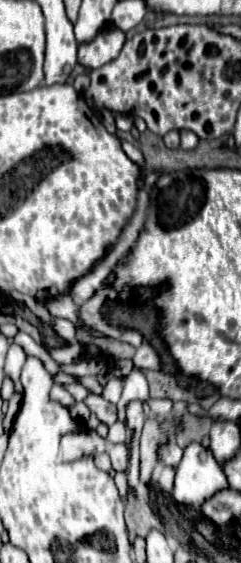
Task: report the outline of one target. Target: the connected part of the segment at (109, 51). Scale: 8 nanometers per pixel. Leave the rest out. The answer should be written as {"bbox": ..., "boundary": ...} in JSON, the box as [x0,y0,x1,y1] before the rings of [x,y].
{"bbox":[79,26,125,70],"boundary":[[[105,26],[93,42],[79,46],[79,62],[89,70],[101,68],[103,64],[119,56],[123,44],[125,44],[125,34],[121,30]]]}

